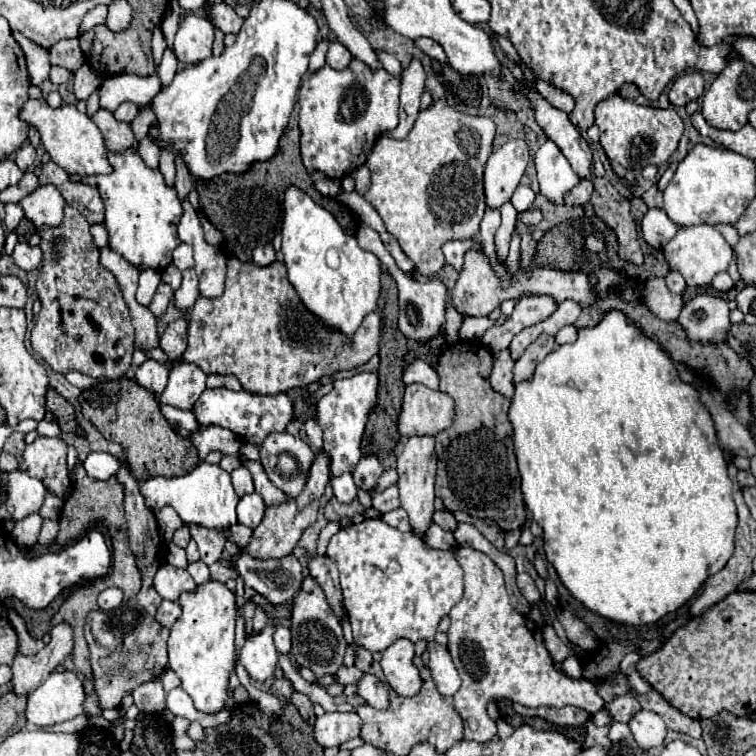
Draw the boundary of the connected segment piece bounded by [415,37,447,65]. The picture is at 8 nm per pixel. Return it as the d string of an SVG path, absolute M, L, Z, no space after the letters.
M423 37L423 39L417 39L417 41L415 41L415 47L419 47L425 55L429 55L429 57L435 59L435 61L439 61L441 65L447 63L447 55L445 55L443 47L441 47L437 41Z

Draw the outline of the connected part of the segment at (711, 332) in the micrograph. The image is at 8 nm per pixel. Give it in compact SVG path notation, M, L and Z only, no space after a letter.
M697 295L683 305L677 319L691 341L723 343L731 329L727 301L717 295Z

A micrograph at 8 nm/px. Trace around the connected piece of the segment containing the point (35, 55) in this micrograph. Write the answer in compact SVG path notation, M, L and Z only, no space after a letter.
M15 35L15 39L27 57L27 71L29 71L31 83L41 85L49 77L49 69L51 69L47 49L43 49L41 45L35 45L33 41L29 41L23 35Z

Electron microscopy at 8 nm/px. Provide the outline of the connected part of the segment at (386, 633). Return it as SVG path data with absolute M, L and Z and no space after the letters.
M381 519L339 529L327 545L327 555L335 557L341 573L353 639L371 653L385 651L401 637L435 643L439 621L463 597L463 569L451 551L431 549L417 535L401 533Z

